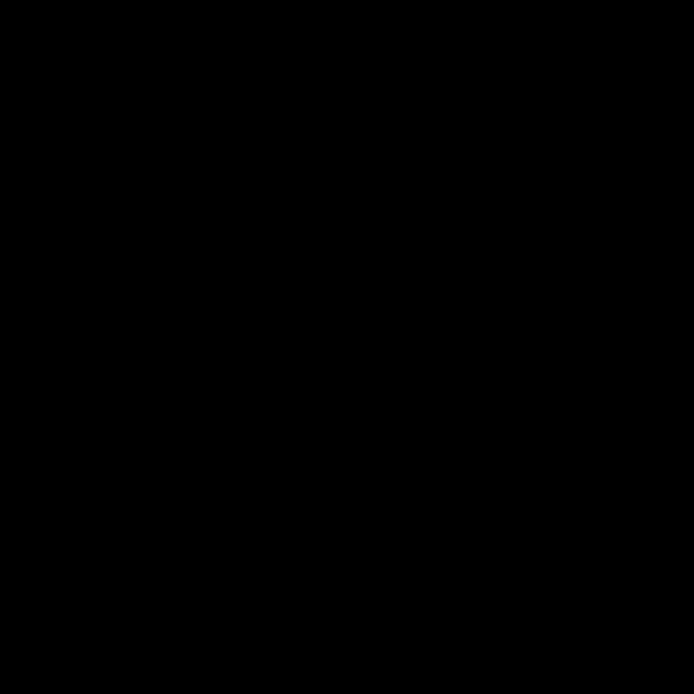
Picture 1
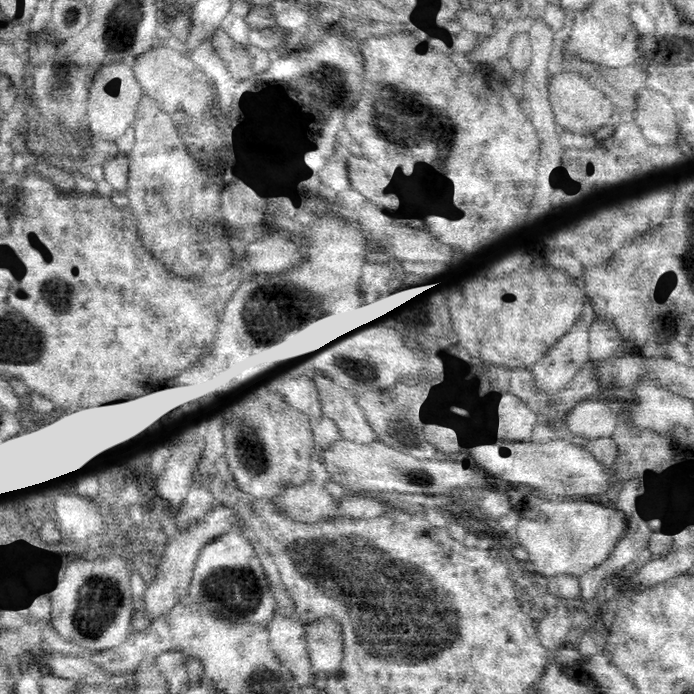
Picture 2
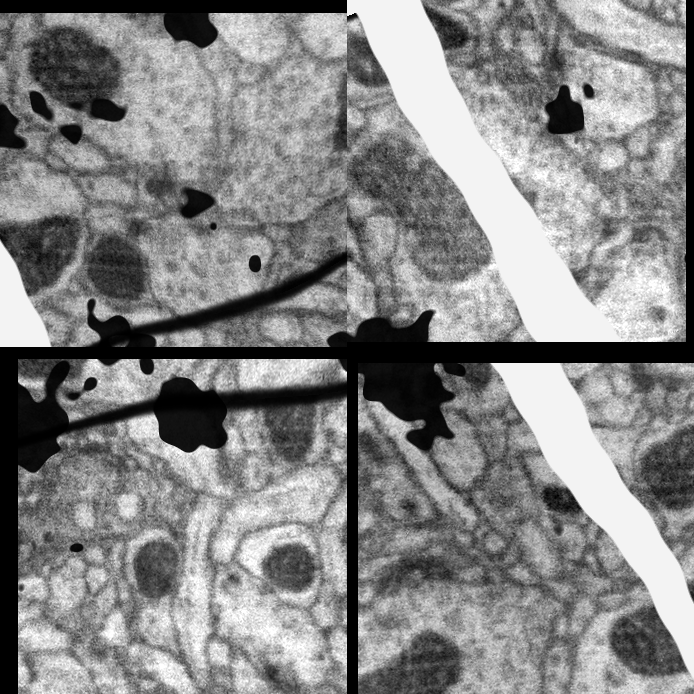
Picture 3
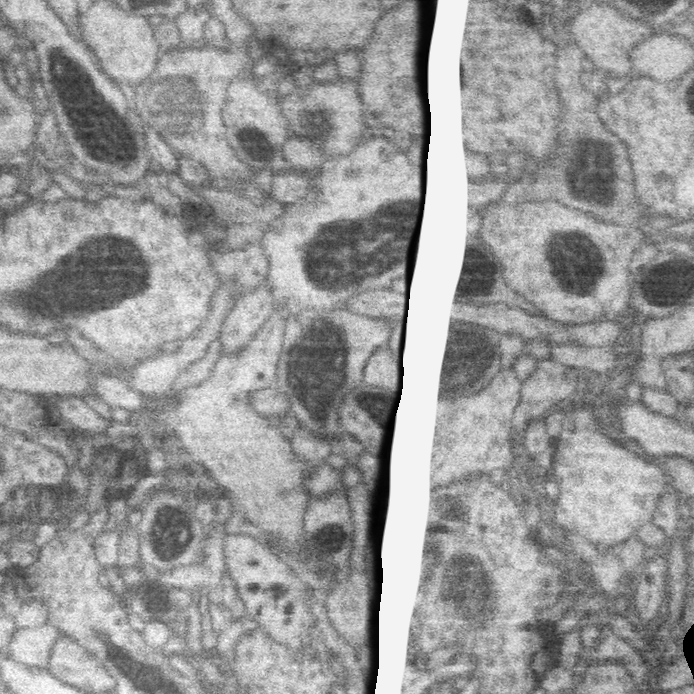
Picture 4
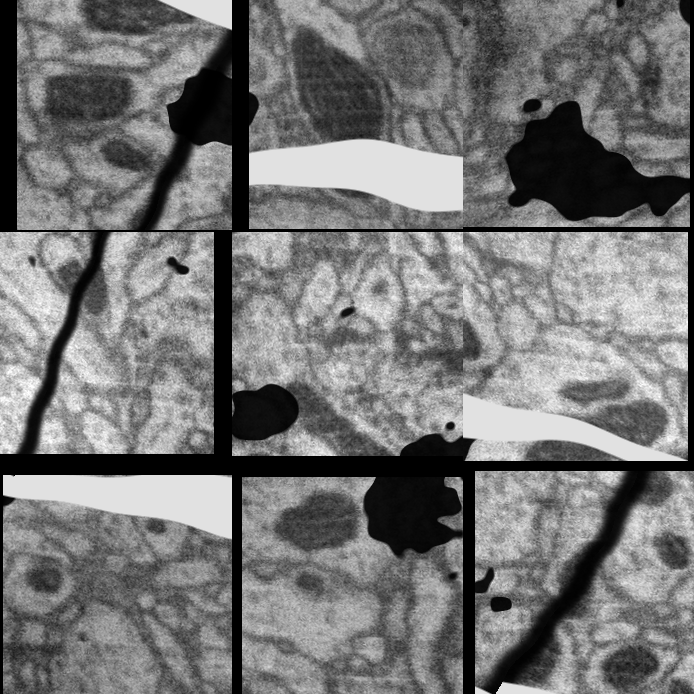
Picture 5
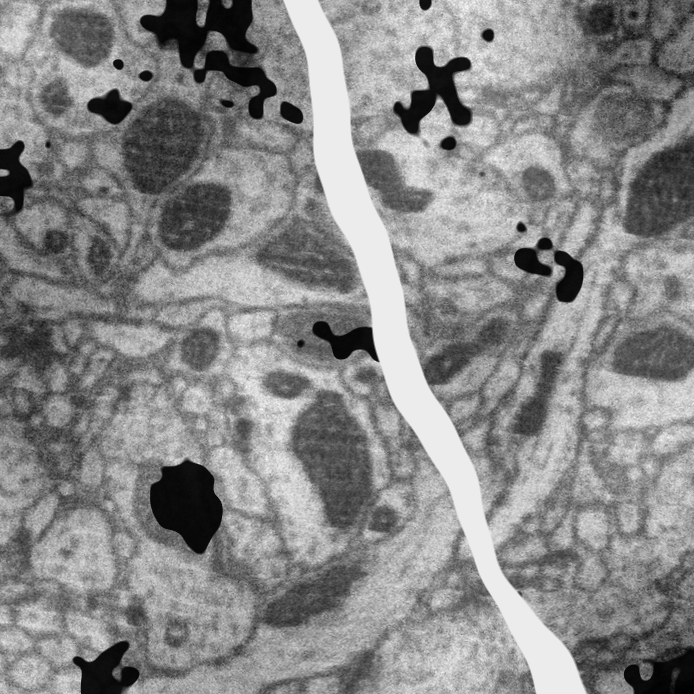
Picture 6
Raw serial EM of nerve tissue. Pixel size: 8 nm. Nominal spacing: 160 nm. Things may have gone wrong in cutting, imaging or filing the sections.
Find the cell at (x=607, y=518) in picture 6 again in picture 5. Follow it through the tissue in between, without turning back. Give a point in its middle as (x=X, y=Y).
(x=381, y=297)

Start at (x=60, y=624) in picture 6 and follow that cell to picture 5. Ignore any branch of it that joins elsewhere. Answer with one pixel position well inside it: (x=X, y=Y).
(x=639, y=144)

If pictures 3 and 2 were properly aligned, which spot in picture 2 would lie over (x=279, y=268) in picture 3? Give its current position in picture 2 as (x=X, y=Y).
(x=584, y=296)

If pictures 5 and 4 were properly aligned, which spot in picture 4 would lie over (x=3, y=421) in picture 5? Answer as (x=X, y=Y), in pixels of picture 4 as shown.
(x=259, y=669)

